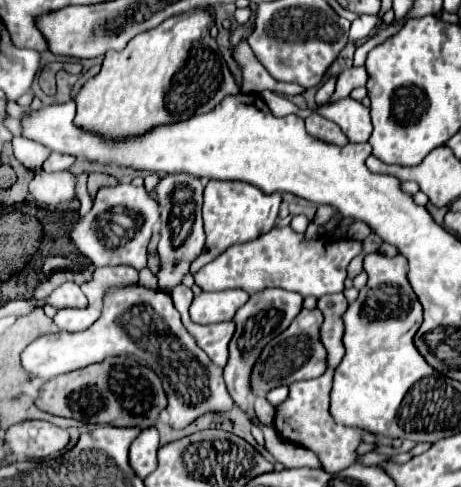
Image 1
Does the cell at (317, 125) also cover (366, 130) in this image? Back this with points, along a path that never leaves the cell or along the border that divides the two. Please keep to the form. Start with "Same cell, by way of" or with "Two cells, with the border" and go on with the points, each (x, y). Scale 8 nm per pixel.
Two cells, with the border (315, 112), (324, 116), (324, 118), (327, 118), (328, 120), (335, 122), (342, 129), (342, 132), (346, 135), (346, 138), (348, 138), (348, 143)

